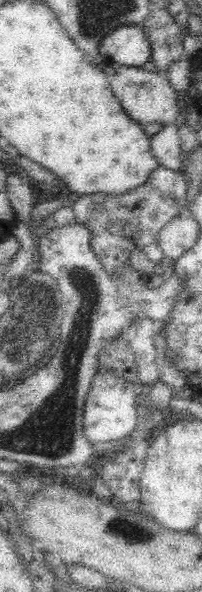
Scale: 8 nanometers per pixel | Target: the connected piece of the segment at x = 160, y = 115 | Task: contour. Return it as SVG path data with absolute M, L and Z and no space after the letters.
M120 66L116 68L116 74L109 78L112 91L124 108L126 114L134 122L144 127L147 124L174 123L179 115L179 99L176 90L169 84L169 79L158 76L156 72L142 71L139 67L128 68Z

